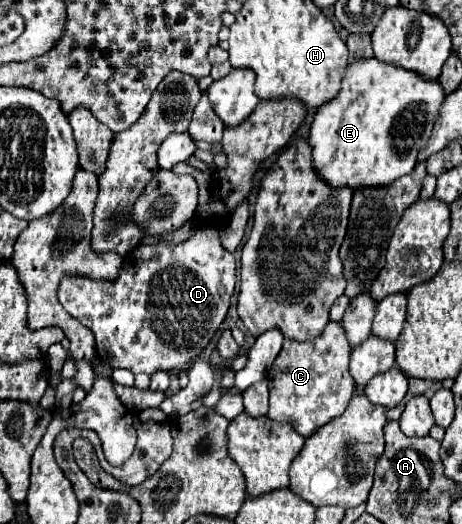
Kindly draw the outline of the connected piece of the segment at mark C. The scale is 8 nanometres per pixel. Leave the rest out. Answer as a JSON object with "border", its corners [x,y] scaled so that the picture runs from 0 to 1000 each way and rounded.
{"border":[[[712,616],[703,635],[677,651],[613,651],[613,666],[578,712],[582,727],[582,788],[604,807],[626,807],[647,830],[669,834],[703,807],[734,796],[768,750],[755,716],[760,662],[738,616]]]}

